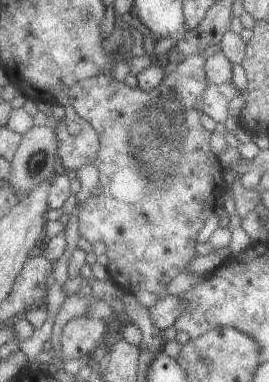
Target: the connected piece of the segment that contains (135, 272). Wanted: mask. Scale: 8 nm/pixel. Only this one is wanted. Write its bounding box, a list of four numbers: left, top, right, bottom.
[66,54,226,294]

